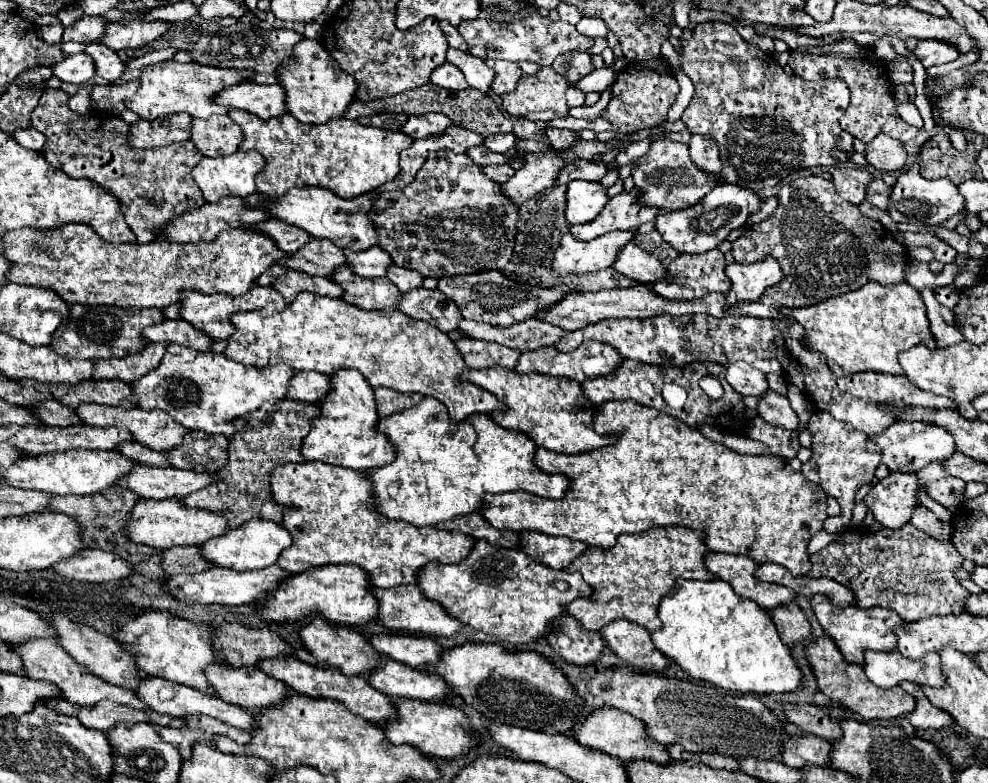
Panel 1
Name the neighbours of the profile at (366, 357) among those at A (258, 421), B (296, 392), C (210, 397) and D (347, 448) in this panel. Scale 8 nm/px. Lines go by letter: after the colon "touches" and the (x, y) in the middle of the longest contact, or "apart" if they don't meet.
A: apart
B: touches (314, 370)
C: touches (257, 366)
D: touches (358, 372)

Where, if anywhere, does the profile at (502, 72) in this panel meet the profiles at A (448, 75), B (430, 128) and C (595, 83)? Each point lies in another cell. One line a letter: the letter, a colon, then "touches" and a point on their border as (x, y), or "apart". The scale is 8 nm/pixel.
A: apart
B: apart
C: apart

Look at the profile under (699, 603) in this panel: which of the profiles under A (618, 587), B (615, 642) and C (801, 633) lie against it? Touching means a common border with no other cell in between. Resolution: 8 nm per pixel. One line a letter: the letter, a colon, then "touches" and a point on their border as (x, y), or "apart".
A: touches (669, 592)
B: touches (659, 650)
C: touches (776, 629)

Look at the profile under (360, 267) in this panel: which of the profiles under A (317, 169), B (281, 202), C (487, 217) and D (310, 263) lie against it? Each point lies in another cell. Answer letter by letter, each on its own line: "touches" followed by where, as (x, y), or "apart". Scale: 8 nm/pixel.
A: apart
B: touches (359, 250)
C: touches (386, 252)
D: touches (344, 257)

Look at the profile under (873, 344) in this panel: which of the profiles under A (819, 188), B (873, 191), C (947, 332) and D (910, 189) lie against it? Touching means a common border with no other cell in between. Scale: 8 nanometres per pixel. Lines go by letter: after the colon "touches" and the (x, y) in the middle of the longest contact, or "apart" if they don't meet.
A: touches (842, 293)
B: apart
C: touches (927, 318)
D: apart

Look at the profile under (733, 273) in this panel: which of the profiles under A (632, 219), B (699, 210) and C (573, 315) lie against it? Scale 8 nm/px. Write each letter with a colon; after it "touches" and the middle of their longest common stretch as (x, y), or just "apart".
A: apart
B: apart
C: touches (737, 303)

